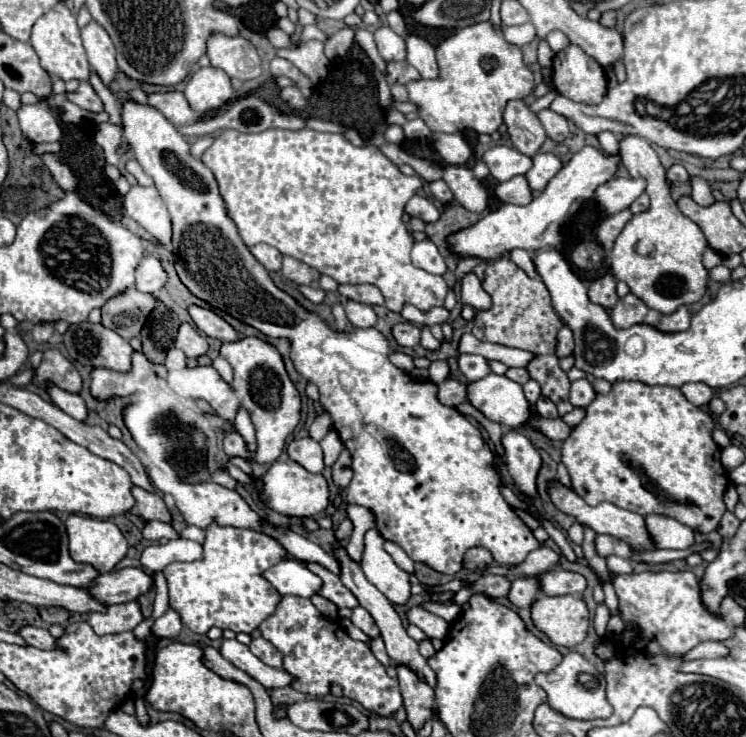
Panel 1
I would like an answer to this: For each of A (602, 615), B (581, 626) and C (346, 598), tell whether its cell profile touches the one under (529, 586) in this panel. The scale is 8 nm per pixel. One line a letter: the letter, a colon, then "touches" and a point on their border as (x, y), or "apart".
A: apart
B: touches (534, 601)
C: apart

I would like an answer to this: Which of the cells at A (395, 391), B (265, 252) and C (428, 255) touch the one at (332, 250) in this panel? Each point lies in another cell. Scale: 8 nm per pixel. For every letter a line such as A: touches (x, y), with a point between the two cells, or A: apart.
A: touches (225, 202)
B: touches (268, 244)
C: touches (421, 268)

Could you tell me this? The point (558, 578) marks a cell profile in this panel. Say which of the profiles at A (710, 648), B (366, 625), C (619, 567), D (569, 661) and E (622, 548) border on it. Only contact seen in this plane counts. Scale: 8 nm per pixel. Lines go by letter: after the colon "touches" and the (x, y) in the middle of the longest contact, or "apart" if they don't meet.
A: apart
B: apart
C: apart
D: apart
E: apart

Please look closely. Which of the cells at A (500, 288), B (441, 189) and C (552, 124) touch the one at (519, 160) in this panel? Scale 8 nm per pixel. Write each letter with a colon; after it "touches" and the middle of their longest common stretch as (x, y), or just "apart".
A: apart
B: apart
C: apart

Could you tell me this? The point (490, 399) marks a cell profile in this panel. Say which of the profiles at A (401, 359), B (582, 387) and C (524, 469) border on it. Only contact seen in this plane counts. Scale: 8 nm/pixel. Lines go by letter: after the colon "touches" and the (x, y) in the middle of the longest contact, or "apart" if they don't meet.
A: apart
B: apart
C: touches (512, 428)

